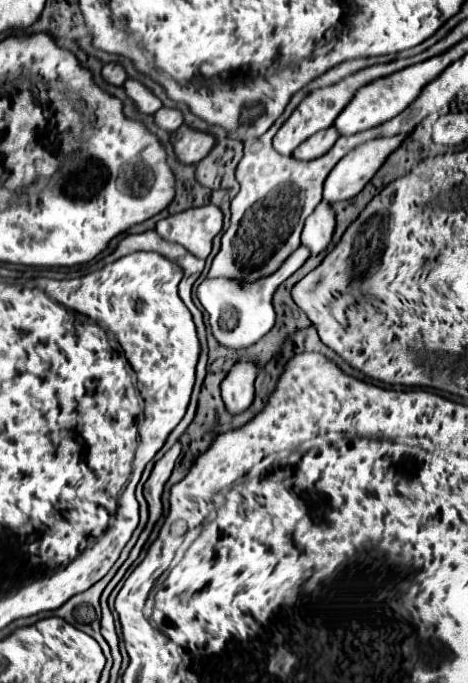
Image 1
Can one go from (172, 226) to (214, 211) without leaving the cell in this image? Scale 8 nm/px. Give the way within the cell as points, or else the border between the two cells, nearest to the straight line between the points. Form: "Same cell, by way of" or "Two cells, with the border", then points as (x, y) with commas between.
Same cell, by way of (197, 217)

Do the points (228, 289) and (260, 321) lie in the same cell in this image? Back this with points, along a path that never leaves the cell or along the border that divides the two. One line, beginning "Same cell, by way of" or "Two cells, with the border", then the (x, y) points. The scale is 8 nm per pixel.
Same cell, by way of (244, 305)

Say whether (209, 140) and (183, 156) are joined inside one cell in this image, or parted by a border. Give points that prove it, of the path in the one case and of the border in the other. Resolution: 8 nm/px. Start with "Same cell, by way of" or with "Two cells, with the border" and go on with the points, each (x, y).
Same cell, by way of (194, 145)

